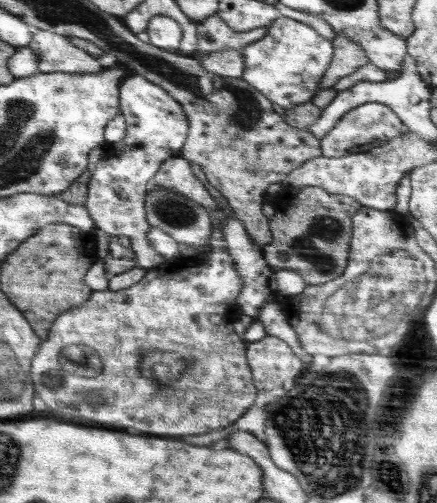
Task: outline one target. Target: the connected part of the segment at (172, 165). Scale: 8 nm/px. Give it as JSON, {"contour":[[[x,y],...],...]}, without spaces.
{"contour":[[[176,156],[176,159],[170,159],[166,163],[162,162],[162,169],[158,168],[158,177],[153,177],[152,187],[154,189],[172,190],[172,193],[178,193],[194,203],[204,206],[212,214],[219,208],[218,202],[210,196],[205,186],[194,176],[191,163],[182,159],[182,156]]]}

